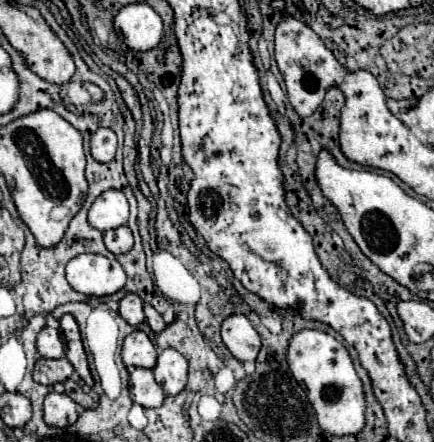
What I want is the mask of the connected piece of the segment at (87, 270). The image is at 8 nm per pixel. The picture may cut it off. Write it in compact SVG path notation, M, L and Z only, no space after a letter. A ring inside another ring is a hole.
M78 255L66 265L72 289L84 295L112 295L126 285L126 273L116 259L104 255Z

